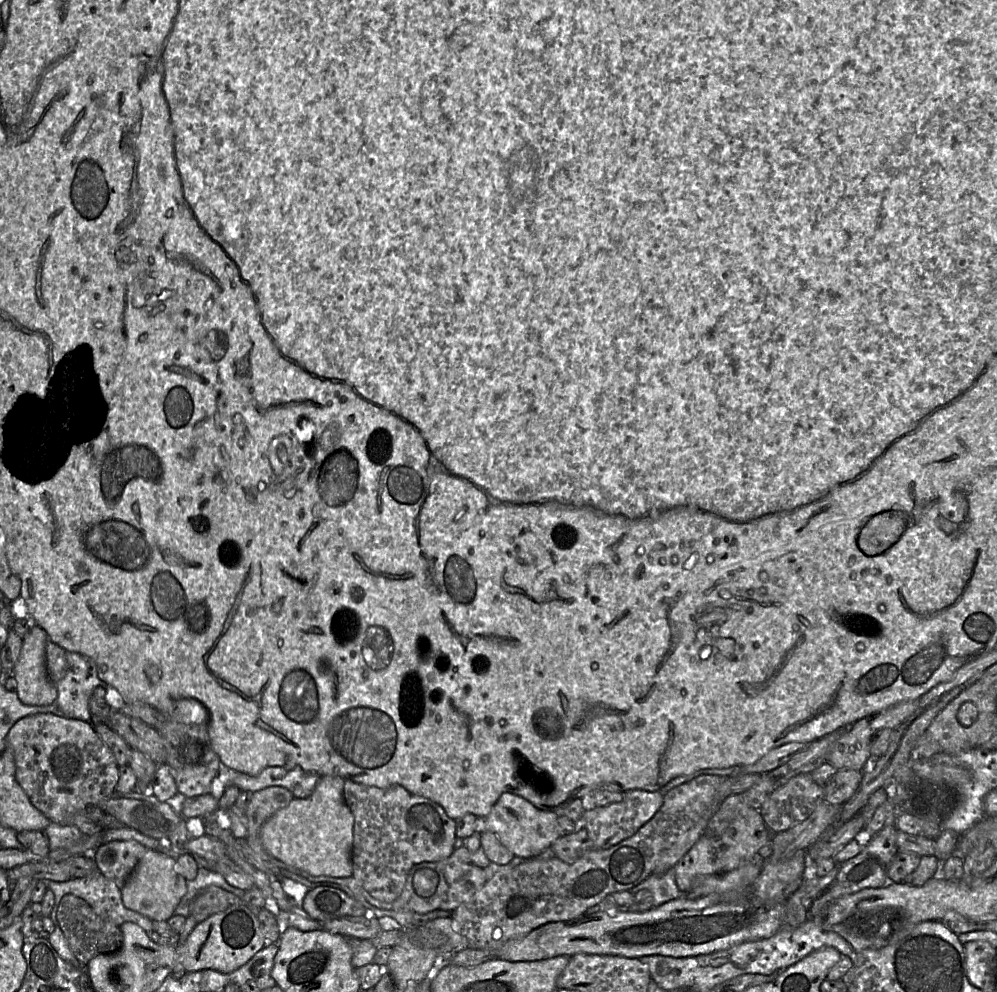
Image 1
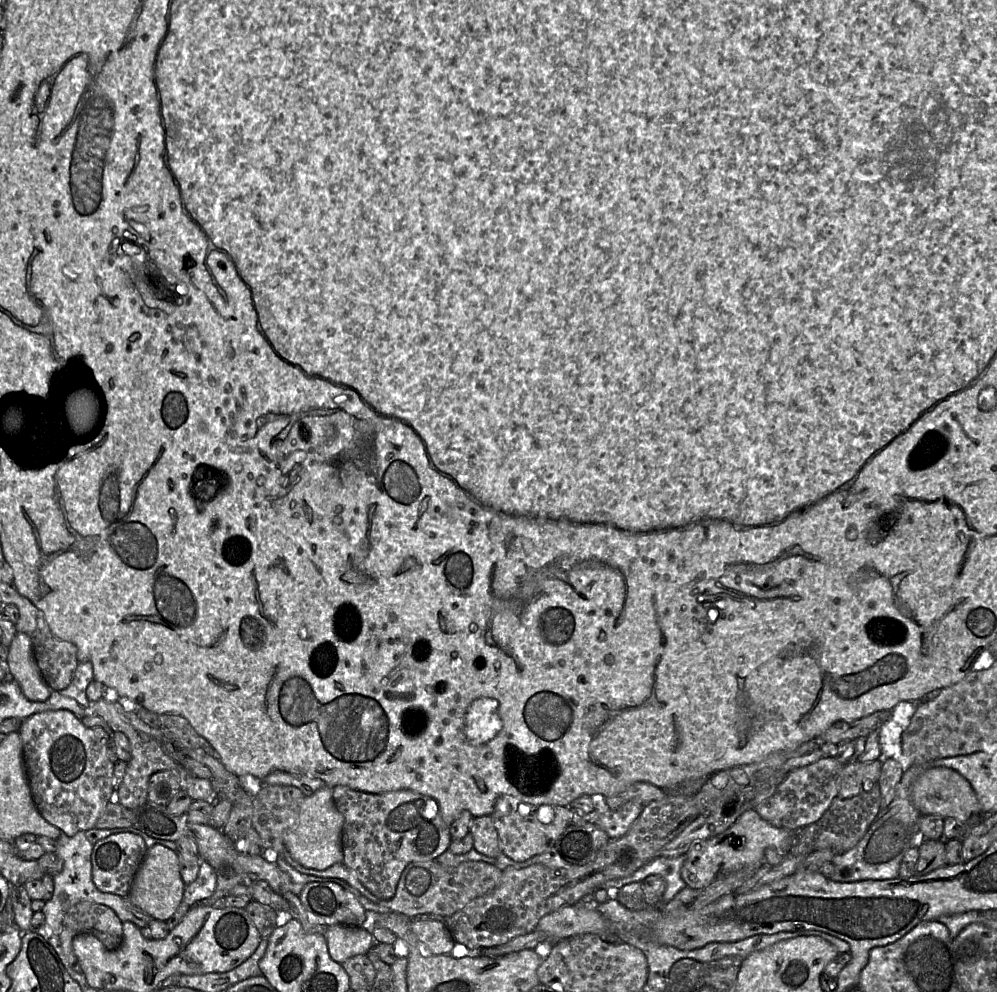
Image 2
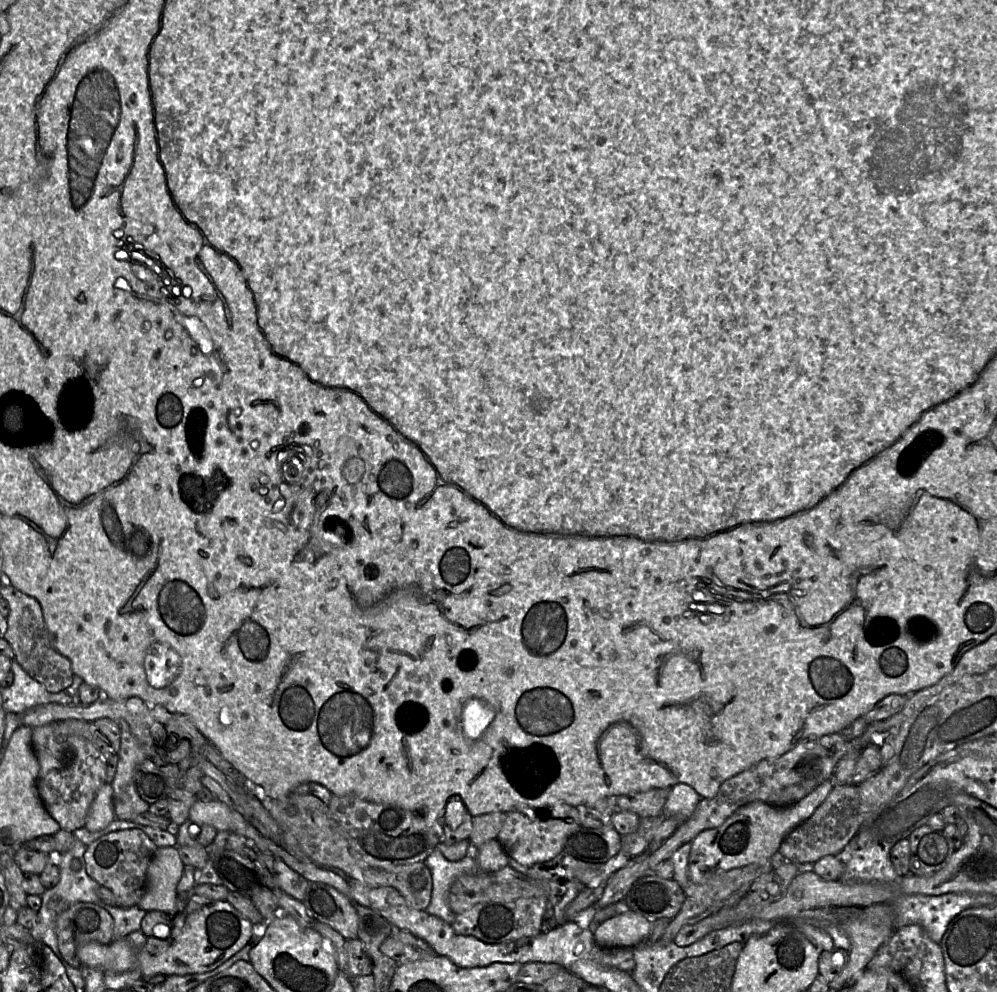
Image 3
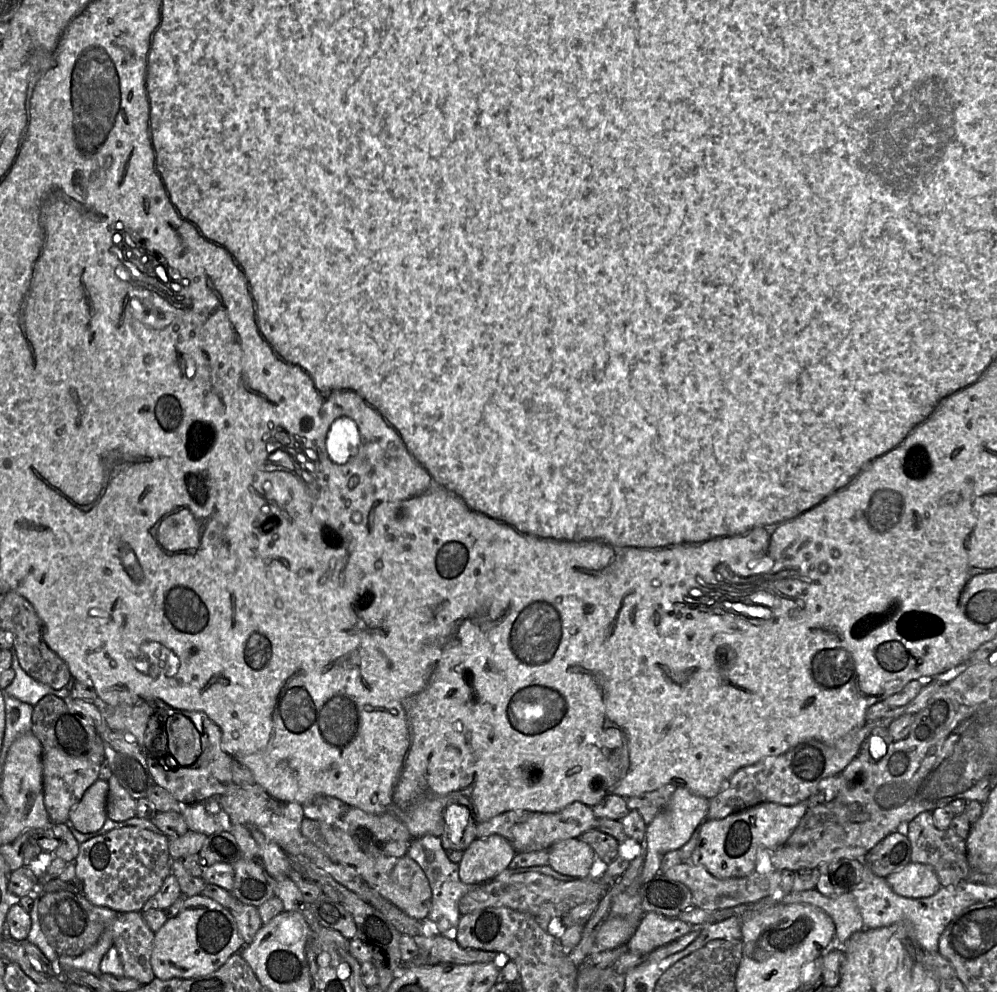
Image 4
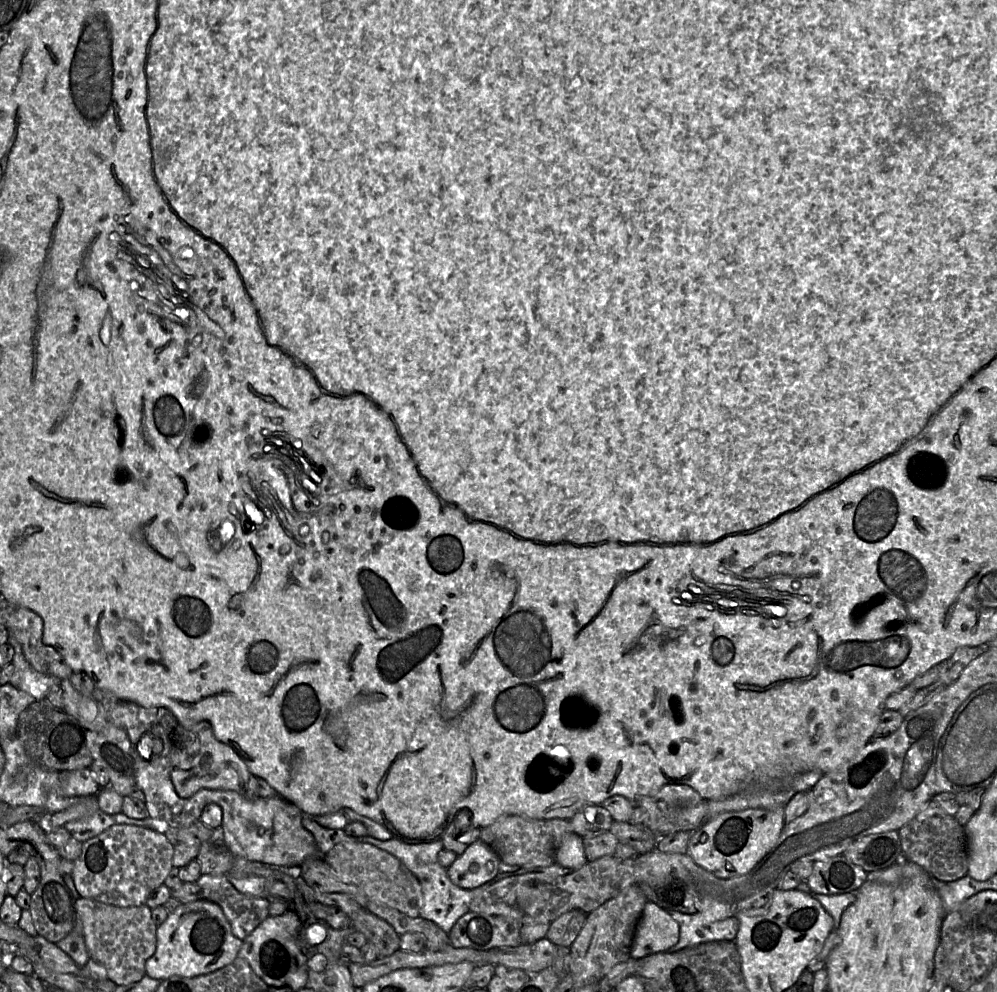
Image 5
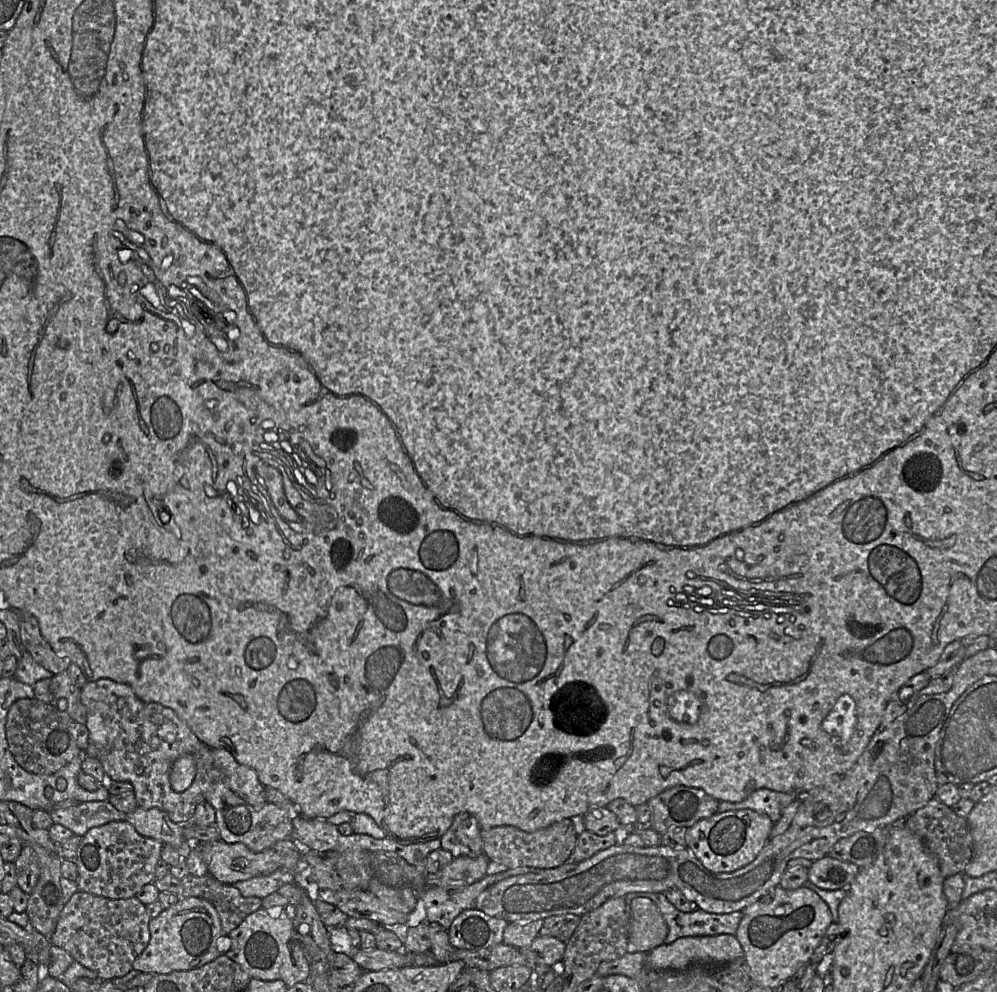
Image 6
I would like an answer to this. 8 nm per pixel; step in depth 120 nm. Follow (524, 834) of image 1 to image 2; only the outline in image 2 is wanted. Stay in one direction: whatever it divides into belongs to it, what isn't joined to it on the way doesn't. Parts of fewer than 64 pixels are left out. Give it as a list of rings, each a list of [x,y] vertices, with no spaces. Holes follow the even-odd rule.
[[[504,795],[496,799],[490,817],[498,833],[502,854],[516,862],[522,862],[555,849],[556,842],[570,824],[573,813],[569,806],[530,805]]]

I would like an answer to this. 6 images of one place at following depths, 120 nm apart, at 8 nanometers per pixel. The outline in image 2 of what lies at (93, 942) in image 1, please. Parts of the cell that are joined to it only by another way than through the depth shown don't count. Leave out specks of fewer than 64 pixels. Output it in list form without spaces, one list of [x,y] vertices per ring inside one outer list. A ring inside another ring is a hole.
[[[79,902],[67,911],[61,923],[60,942],[68,963],[75,972],[82,972],[72,946],[73,939],[79,934],[93,935],[108,950],[115,950],[123,941],[122,922],[111,908],[98,903]]]

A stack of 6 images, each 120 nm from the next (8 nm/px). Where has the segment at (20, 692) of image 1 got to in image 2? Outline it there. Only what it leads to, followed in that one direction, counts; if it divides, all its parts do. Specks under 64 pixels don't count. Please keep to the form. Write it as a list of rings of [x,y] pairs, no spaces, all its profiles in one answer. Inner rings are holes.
[[[17,633],[9,647],[8,672],[19,684],[24,696],[34,702],[46,701],[52,690],[44,681],[35,661],[31,639]]]

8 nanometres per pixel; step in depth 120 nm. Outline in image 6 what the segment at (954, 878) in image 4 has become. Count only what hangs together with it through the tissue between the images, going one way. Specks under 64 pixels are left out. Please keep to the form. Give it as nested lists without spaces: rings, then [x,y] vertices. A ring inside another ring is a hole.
[[[935,796],[925,806],[907,817],[904,820],[904,825],[917,835],[937,858],[944,878],[963,873],[973,858],[973,838],[967,818],[955,814],[951,807],[942,803]]]

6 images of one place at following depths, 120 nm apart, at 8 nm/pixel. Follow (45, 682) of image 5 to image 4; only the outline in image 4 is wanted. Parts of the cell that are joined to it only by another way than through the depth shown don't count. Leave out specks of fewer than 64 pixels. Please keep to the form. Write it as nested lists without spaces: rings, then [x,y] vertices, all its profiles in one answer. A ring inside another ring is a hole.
[[[12,649],[11,652],[13,654],[12,668],[15,671],[15,677],[12,683],[4,689],[5,694],[33,707],[47,695],[55,695],[61,699],[70,696],[70,691],[67,687],[56,690],[29,676],[20,666],[16,651]]]

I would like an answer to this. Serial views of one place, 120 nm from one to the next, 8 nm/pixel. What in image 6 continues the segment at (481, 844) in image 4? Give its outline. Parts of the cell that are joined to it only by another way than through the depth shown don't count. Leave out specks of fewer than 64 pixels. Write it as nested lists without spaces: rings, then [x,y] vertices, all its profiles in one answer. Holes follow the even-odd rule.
[[[483,853],[477,857],[460,856],[437,873],[426,874],[426,887],[450,883],[471,884],[487,875],[490,860]]]

